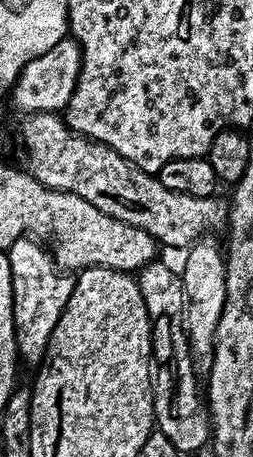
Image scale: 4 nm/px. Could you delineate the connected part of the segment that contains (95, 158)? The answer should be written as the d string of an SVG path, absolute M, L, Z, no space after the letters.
M31 113L20 119L21 145L25 148L23 165L39 183L79 195L79 199L87 199L99 211L107 211L107 215L123 223L143 227L164 248L166 245L185 251L193 242L212 234L212 229L226 228L229 207L220 201L220 196L192 197L167 191L156 175L135 167L111 147L70 129L64 116L57 113Z

